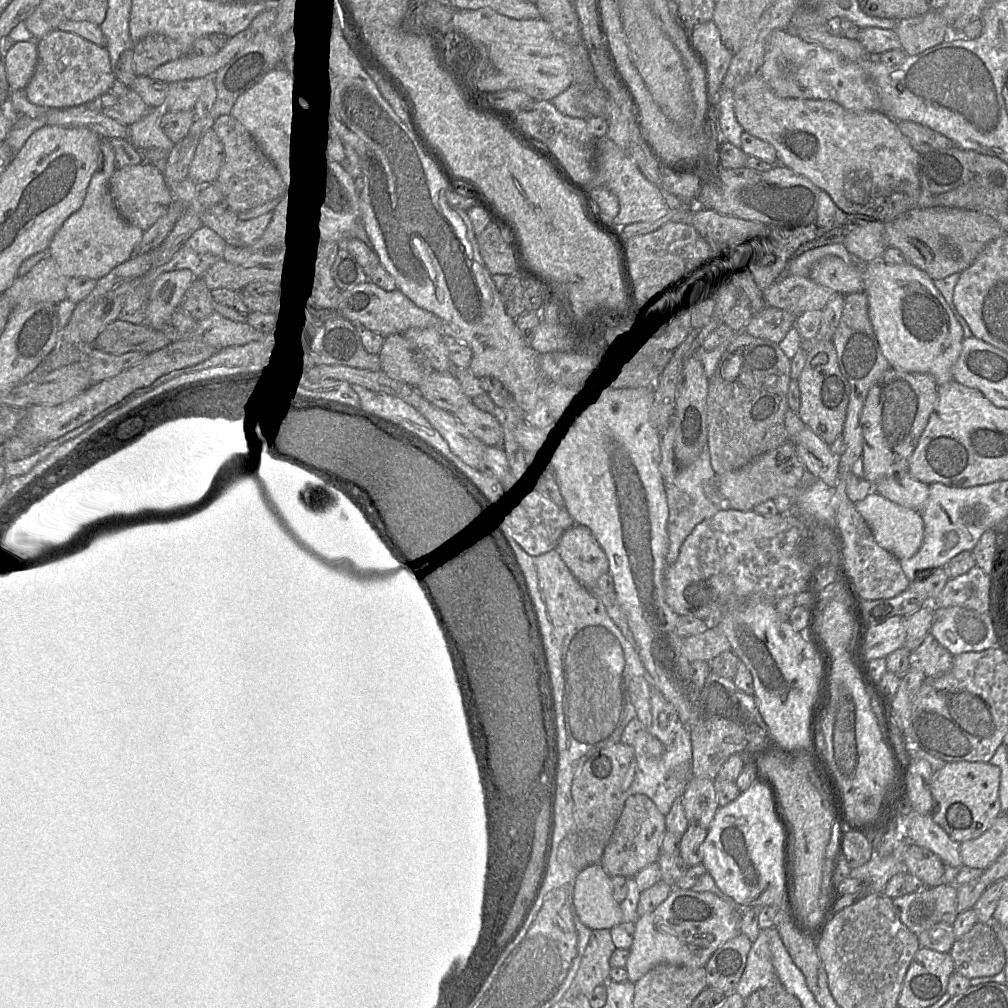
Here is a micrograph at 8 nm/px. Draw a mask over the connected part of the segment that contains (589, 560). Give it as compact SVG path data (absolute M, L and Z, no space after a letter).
M585 526L568 529L556 549L575 579L588 589L594 588L598 579L609 572L606 554Z

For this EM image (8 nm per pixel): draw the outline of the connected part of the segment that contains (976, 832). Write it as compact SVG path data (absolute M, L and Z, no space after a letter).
M947 762L931 778L932 819L958 843L978 838L1002 813L999 799L1000 777L1000 768L990 762Z

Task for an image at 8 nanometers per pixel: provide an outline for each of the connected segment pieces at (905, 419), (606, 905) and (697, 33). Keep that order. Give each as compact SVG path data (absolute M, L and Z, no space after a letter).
M890 367L869 389L860 414L864 479L872 485L884 477L908 473L909 458L915 450L938 399L937 383L927 373L906 372Z
M601 863L579 872L573 902L581 922L591 930L611 930L622 923L621 903L614 898L612 876Z
M713 20L700 23L688 31L691 45L705 67L708 101L709 103L719 102L722 81L733 53L722 42Z

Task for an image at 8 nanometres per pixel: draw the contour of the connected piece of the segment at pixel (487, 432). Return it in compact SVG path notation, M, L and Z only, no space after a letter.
M471 401L451 413L486 446L502 445L502 428L493 413L480 410Z

